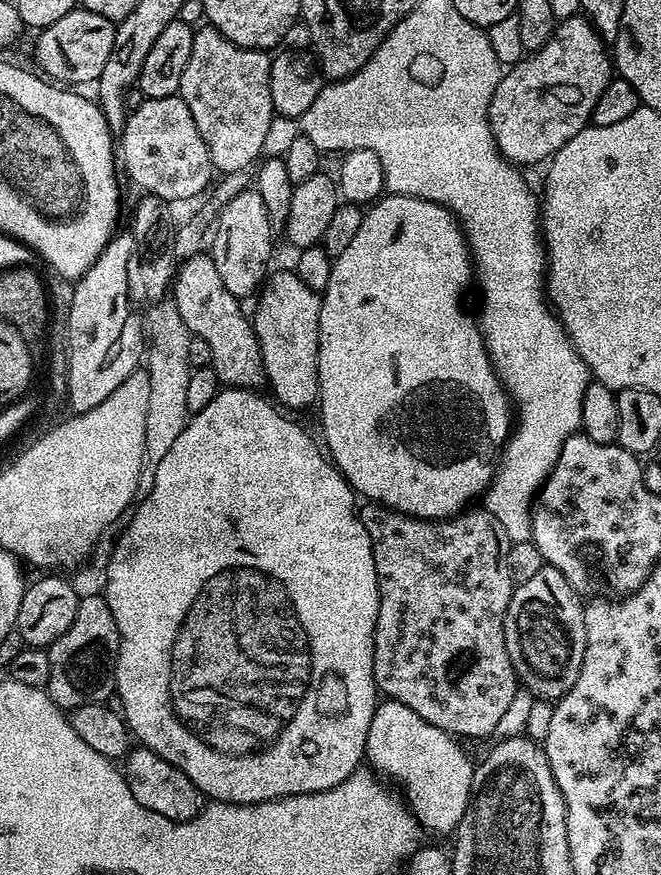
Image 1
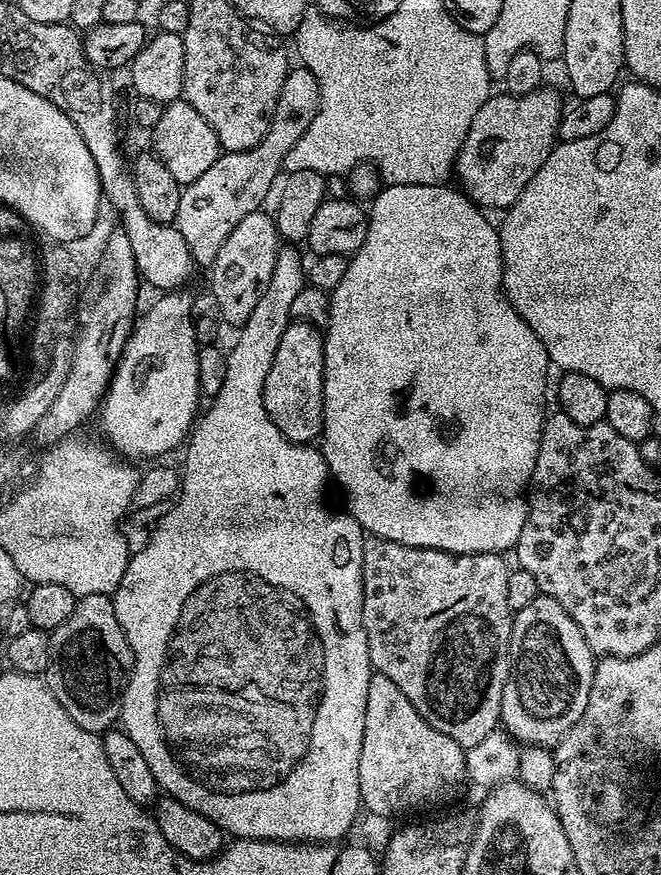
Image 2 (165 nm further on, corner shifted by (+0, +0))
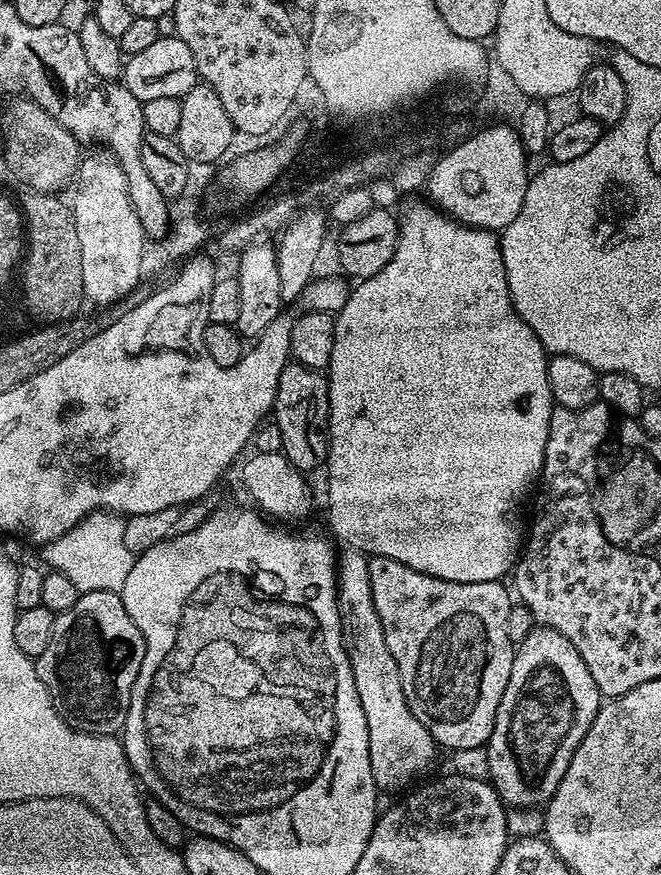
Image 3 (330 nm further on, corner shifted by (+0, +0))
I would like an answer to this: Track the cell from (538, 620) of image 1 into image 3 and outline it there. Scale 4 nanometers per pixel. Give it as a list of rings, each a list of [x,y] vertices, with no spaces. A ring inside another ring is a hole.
[[[543,626],[533,628],[532,633],[515,649],[512,658],[512,669],[510,670],[510,682],[506,682],[506,690],[502,694],[502,702],[496,711],[494,730],[490,734],[490,738],[486,745],[488,750],[487,779],[509,809],[539,809],[541,806],[547,805],[552,795],[558,790],[558,786],[562,782],[562,778],[570,766],[570,758],[574,758],[574,750],[578,750],[582,738],[590,730],[590,726],[594,722],[594,718],[600,712],[601,707],[602,697],[600,691],[594,682],[594,678],[590,678],[590,670],[586,670],[586,662],[582,662],[582,654],[578,654],[578,650],[574,650],[572,643],[562,634],[558,634],[558,630]]]

